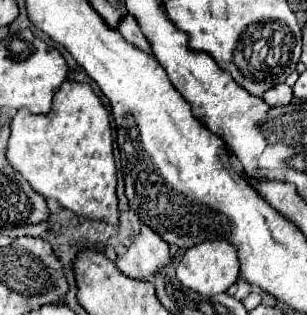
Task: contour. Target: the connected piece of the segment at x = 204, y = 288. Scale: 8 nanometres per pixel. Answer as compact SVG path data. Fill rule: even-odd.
M203 241L191 247L177 263L177 279L187 289L201 295L217 295L227 291L239 279L239 259L235 247L227 241Z

